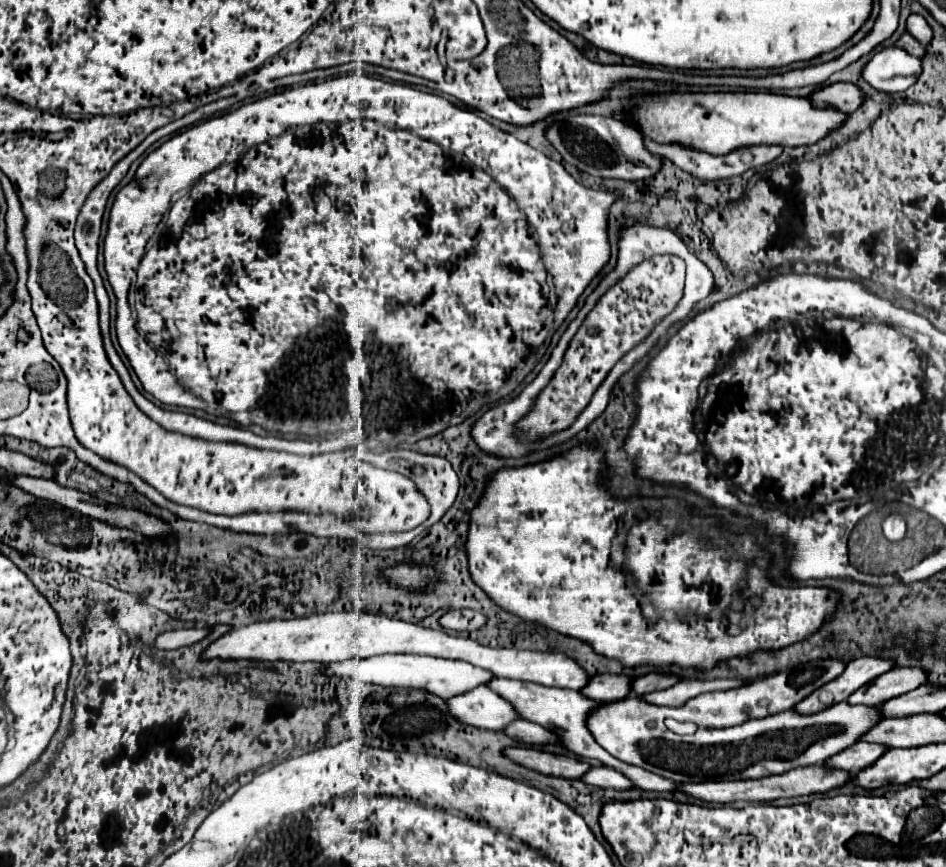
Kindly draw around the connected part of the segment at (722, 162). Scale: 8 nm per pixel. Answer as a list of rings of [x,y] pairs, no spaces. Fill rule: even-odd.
[[[648,137],[644,139],[644,143],[646,143],[646,149],[650,149],[650,153],[666,157],[674,165],[684,169],[686,173],[690,173],[694,177],[700,177],[700,179],[710,179],[710,181],[742,175],[744,171],[748,171],[752,167],[762,167],[770,161],[774,161],[782,153],[782,147],[778,147],[778,145],[750,145],[750,147],[738,147],[736,151],[730,151],[730,155],[708,155],[708,153],[702,153],[702,151],[696,151],[696,149],[690,149],[690,147],[684,147],[684,145],[678,145],[678,143],[660,145],[660,143],[654,143]]]

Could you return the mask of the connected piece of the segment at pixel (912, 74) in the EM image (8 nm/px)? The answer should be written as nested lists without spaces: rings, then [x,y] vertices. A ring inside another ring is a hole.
[[[900,47],[882,49],[872,57],[864,69],[864,79],[878,91],[898,93],[906,91],[918,81],[922,73],[922,61]]]

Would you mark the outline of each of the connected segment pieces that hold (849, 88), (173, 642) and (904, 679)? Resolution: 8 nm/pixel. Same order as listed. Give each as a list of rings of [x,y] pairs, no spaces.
[[[834,83],[834,85],[824,87],[822,91],[814,93],[810,99],[816,107],[832,105],[832,107],[840,109],[842,113],[854,113],[864,103],[866,95],[854,83]]]
[[[202,627],[168,631],[168,633],[158,635],[156,647],[158,647],[158,649],[180,649],[180,647],[192,645],[192,643],[196,643],[196,641],[202,641],[204,637],[208,637],[208,633],[210,633],[210,629],[202,629]]]
[[[890,669],[886,673],[882,673],[880,677],[876,677],[874,681],[870,681],[868,685],[862,685],[856,693],[850,695],[848,703],[850,705],[882,705],[882,701],[890,701],[890,697],[898,697],[902,693],[908,693],[910,689],[918,689],[918,685],[926,683],[926,673],[922,673],[922,669]]]

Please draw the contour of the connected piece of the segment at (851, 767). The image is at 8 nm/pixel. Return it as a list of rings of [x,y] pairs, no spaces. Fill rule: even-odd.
[[[858,741],[850,749],[828,759],[826,765],[838,767],[838,769],[848,769],[852,773],[860,773],[862,769],[874,765],[874,761],[878,761],[878,757],[882,757],[886,751],[888,751],[886,745],[874,745],[868,741]]]

